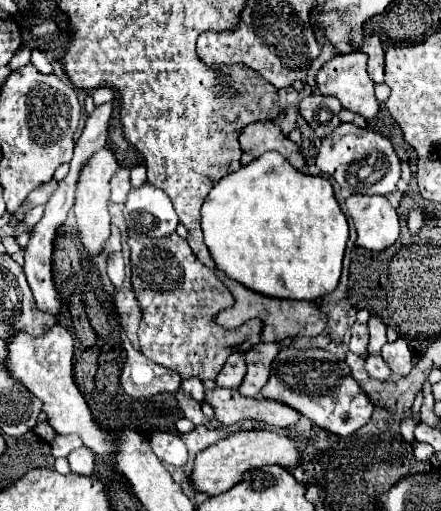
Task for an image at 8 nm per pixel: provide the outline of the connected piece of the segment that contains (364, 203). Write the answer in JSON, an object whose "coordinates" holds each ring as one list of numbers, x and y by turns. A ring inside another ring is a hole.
{"coordinates":[[352,195,346,209,358,231,358,245,370,251,390,247,400,233,398,213,382,195]]}

